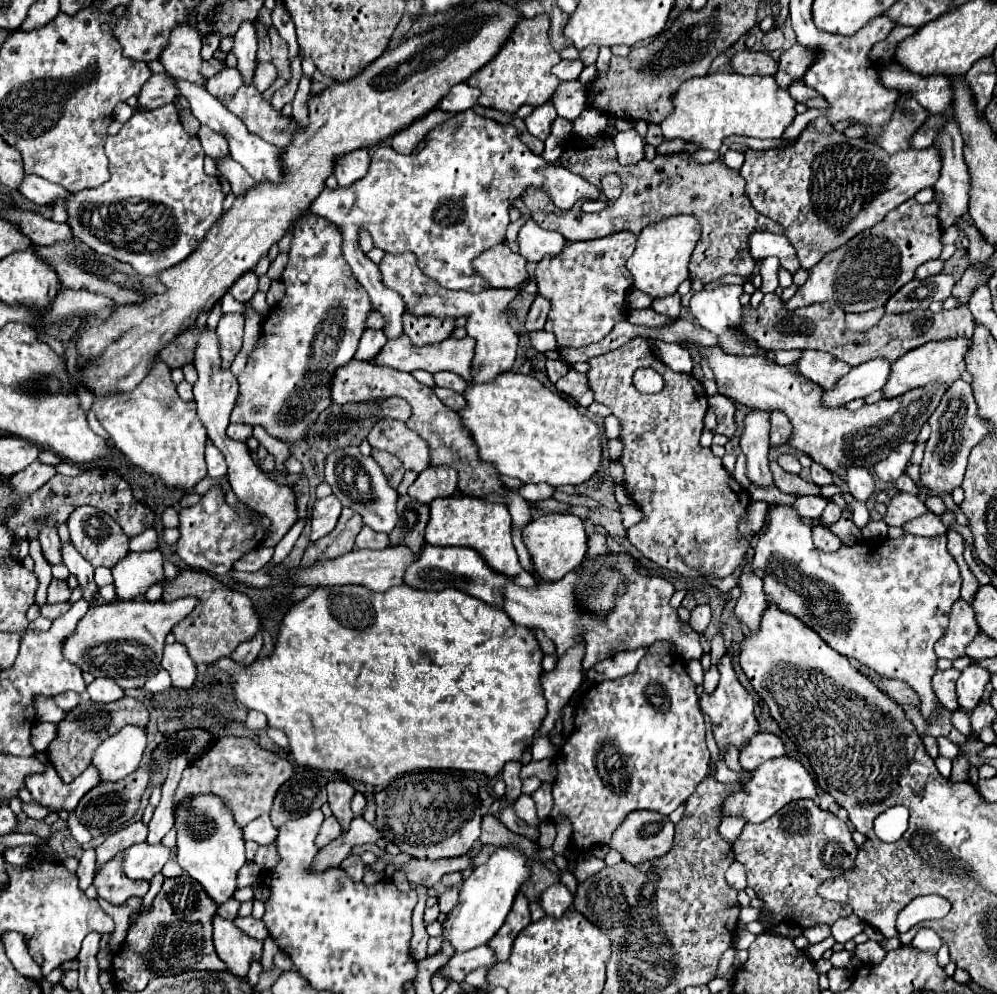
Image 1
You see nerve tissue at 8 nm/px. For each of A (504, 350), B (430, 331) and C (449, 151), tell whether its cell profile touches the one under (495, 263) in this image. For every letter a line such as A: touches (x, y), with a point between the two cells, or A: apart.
A: touches (506, 287)
B: apart
C: touches (475, 257)

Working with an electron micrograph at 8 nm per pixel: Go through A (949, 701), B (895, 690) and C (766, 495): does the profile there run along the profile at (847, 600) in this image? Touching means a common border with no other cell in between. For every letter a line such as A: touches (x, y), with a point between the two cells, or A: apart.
A: touches (934, 690)
B: touches (907, 684)
C: touches (781, 503)

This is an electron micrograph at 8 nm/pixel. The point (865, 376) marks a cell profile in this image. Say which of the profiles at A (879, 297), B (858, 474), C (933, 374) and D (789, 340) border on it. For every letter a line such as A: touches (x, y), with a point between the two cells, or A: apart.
A: apart
B: apart
C: touches (887, 377)
D: touches (872, 359)

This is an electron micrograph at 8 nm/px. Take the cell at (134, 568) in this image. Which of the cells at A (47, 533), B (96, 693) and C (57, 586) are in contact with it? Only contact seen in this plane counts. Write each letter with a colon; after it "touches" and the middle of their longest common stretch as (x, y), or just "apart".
A: apart
B: apart
C: apart

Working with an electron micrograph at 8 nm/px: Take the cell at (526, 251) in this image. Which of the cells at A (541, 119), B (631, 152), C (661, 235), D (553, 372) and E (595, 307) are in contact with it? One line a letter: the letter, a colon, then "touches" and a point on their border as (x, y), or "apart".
A: apart
B: apart
C: apart
D: apart
E: touches (552, 256)

